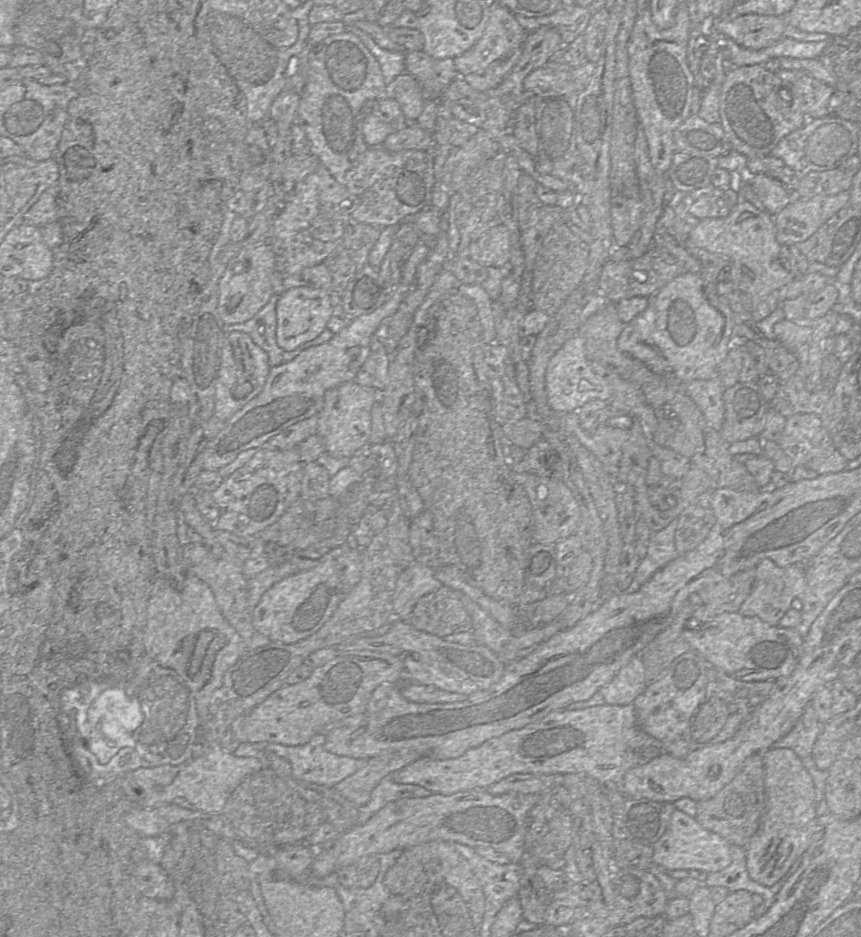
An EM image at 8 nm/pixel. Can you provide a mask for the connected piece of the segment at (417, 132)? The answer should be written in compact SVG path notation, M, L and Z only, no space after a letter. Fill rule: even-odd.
M409 123L406 128L388 135L382 145L390 152L405 150L433 152L434 140L430 131L419 127L415 123Z

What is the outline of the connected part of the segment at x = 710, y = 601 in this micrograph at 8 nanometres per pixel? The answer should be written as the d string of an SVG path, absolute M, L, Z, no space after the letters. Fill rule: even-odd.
M755 568L740 571L729 578L706 586L698 593L704 604L713 609L717 615L739 612L741 605L751 593L755 576Z

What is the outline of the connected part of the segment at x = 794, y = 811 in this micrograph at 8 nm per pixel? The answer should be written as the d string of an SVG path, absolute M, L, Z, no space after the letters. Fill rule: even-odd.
M771 747L763 752L763 762L765 809L758 830L745 847L750 877L772 887L808 850L818 815L812 777L792 749Z

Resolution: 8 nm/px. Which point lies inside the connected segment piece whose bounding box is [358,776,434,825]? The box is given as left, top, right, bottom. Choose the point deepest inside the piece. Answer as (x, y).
(387, 791)

